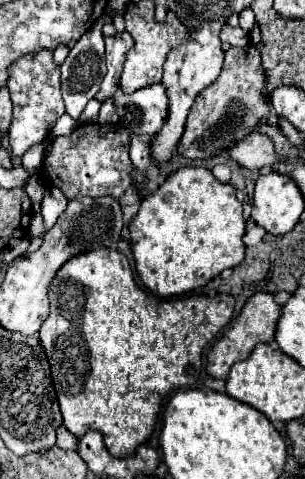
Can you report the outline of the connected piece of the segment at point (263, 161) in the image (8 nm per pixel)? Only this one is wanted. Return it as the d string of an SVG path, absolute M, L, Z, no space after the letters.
M250 132L240 142L228 146L226 152L232 156L232 160L236 160L240 166L248 170L260 170L278 164L272 140L268 140L268 136L260 132Z

